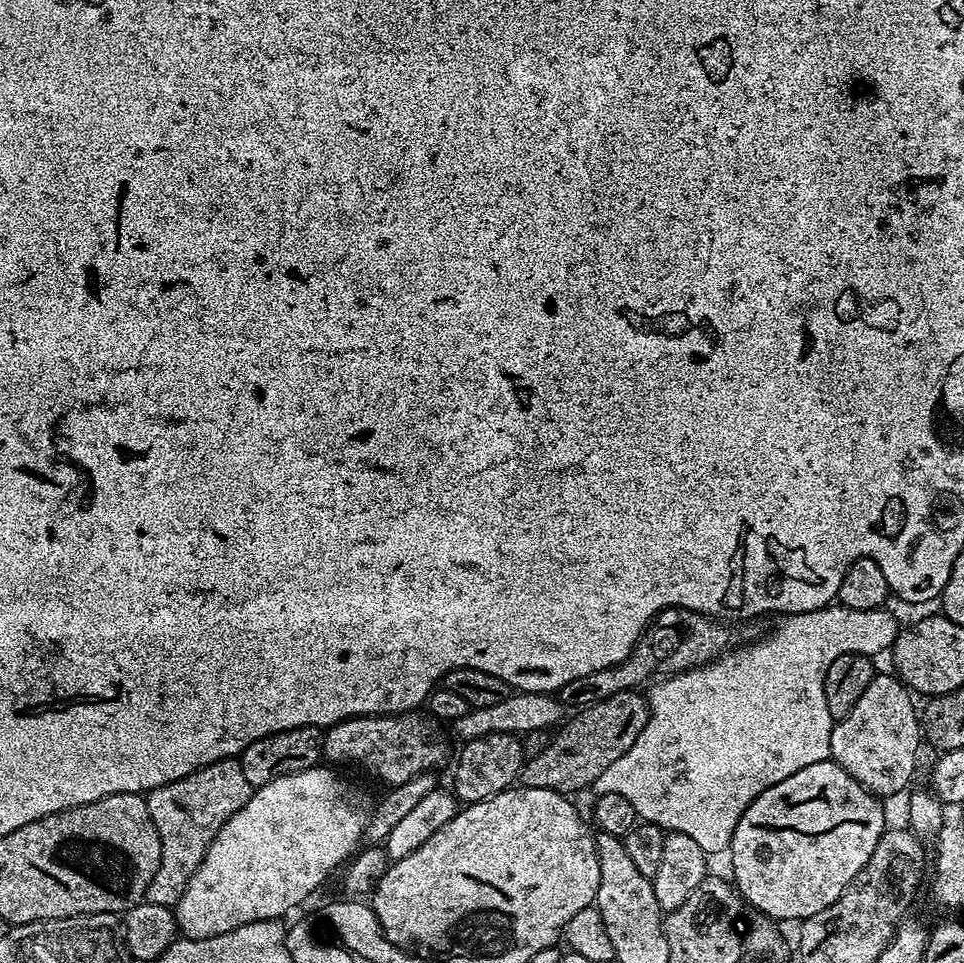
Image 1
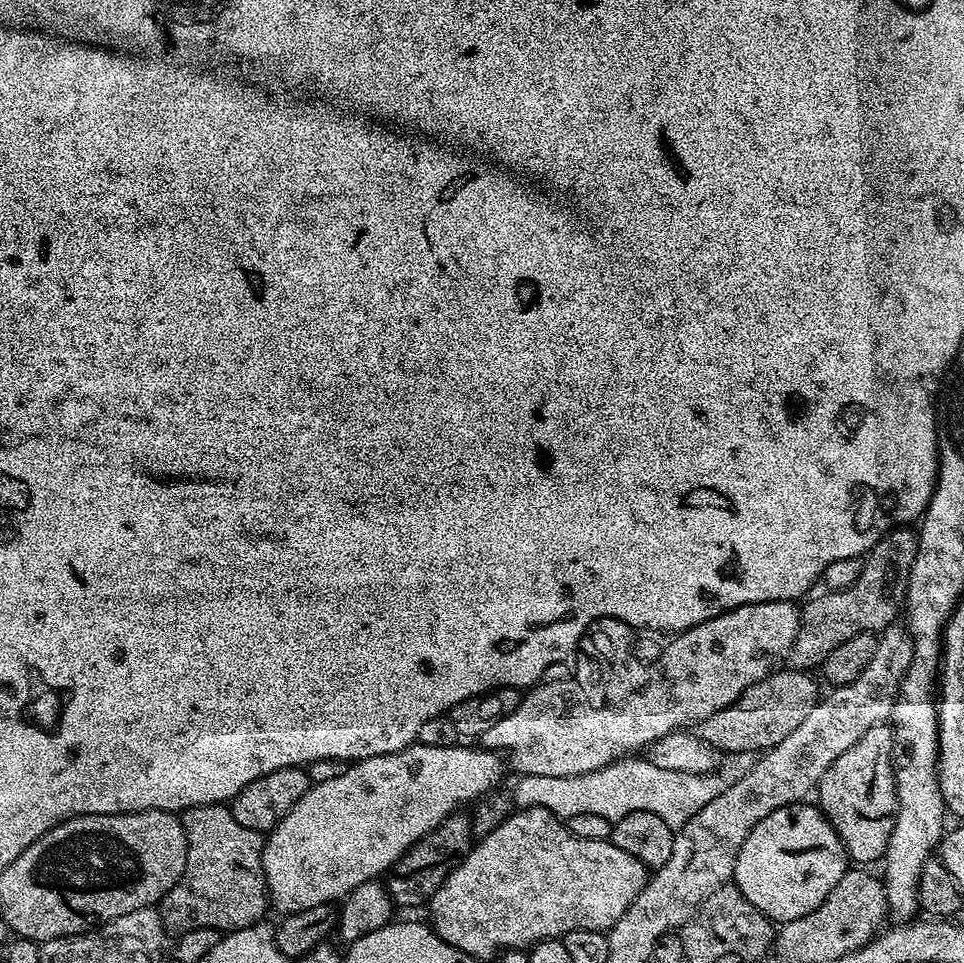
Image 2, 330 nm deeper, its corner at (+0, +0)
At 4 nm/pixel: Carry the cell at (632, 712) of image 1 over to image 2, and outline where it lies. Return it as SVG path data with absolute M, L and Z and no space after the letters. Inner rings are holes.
M804 670L773 671L762 680L755 680L736 703L710 714L710 718L695 725L694 732L720 754L725 752L756 752L763 754L778 746L782 738L787 738L802 726L802 721L810 710L814 710L816 693L815 675Z

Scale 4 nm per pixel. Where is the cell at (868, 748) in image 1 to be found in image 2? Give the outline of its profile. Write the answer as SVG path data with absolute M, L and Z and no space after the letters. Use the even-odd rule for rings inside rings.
M887 723L876 724L846 754L838 754L818 785L818 807L840 835L849 861L872 866L888 849L896 821L896 772L892 769L893 731Z

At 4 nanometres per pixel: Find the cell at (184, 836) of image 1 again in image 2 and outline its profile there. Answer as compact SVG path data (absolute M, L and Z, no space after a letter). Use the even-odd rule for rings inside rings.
M203 804L187 809L183 813L184 833L188 843L186 866L180 881L165 894L158 905L160 920L168 934L179 934L190 930L213 928L221 934L237 932L239 928L250 928L265 919L264 911L269 911L268 883L264 877L264 841L261 833L240 825L231 807L224 804Z

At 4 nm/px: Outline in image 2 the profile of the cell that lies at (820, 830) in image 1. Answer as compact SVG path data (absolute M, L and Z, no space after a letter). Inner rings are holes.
M801 802L774 810L774 814L762 818L762 822L758 822L758 826L750 830L746 842L742 842L732 875L735 888L763 916L767 916L773 922L783 922L802 918L810 914L810 910L822 906L830 890L838 886L838 882L849 868L848 851L844 848L840 835L832 829L832 823L824 817L824 813L815 803Z

